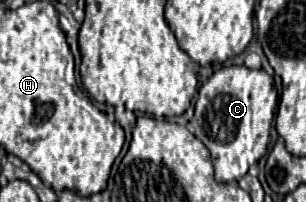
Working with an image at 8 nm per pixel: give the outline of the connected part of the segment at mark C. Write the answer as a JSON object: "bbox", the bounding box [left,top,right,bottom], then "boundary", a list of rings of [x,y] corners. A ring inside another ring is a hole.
{"bbox":[191,66,279,184],"boundary":[[[225,66],[217,70],[199,90],[195,102],[195,116],[191,120],[193,134],[209,148],[215,180],[221,184],[241,180],[251,164],[267,152],[269,132],[279,104],[279,94],[273,78],[265,70],[251,70],[247,66]]]}

